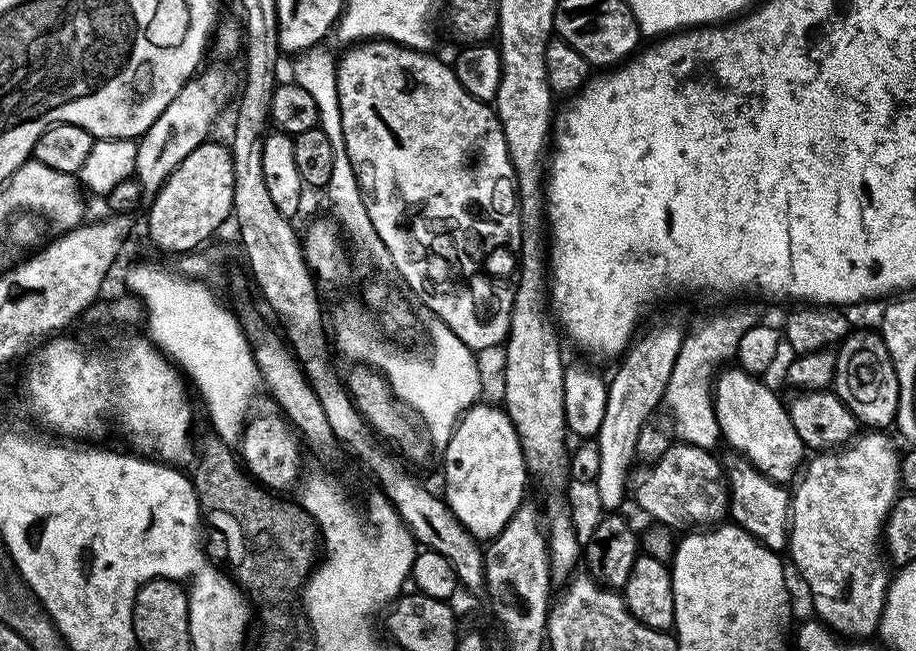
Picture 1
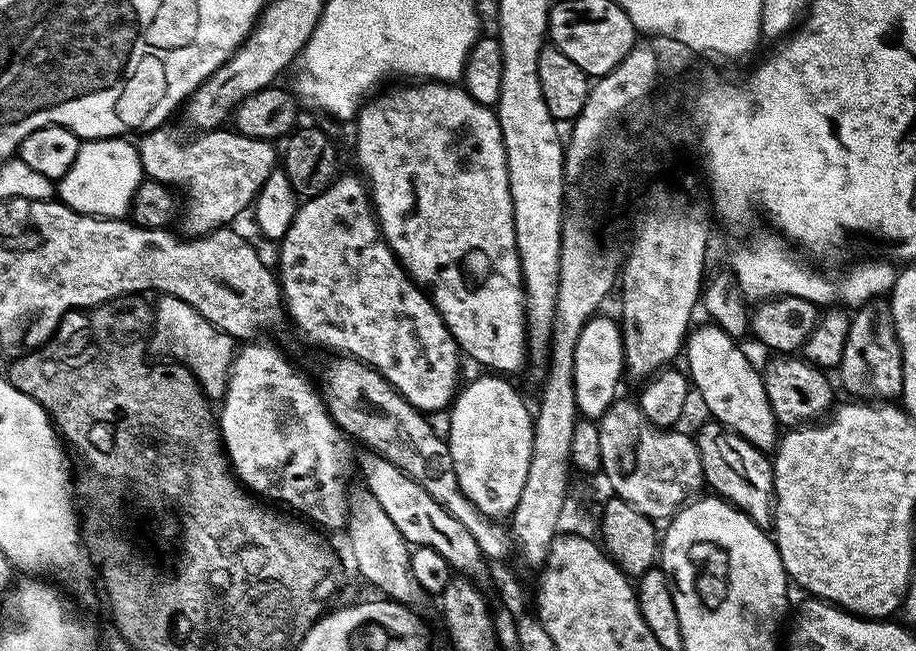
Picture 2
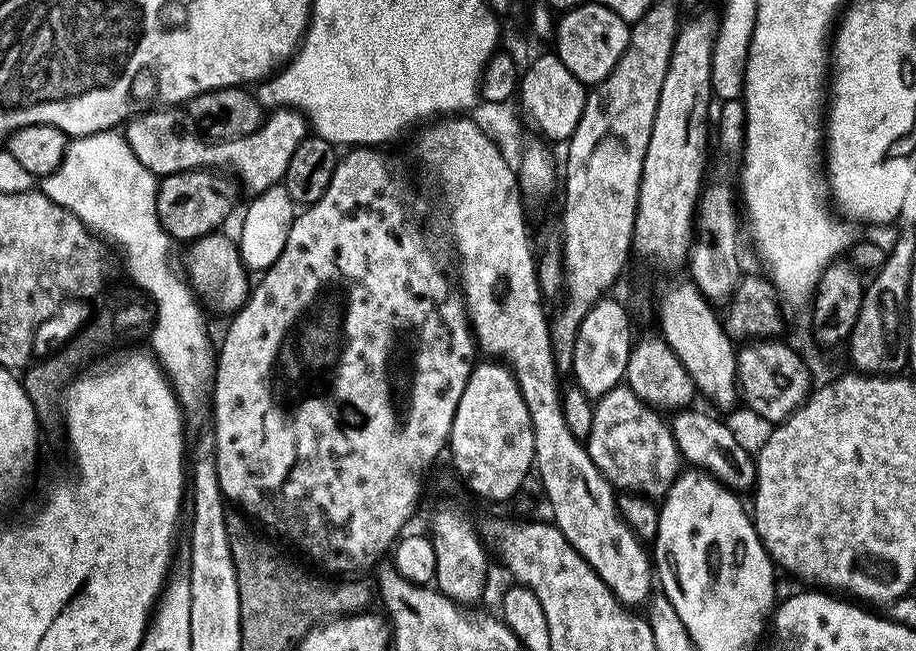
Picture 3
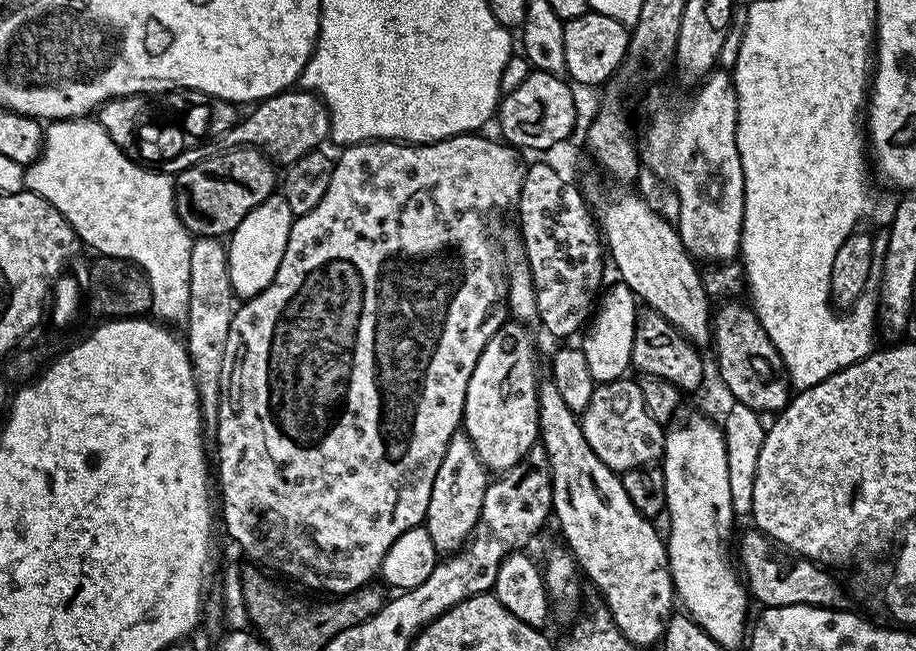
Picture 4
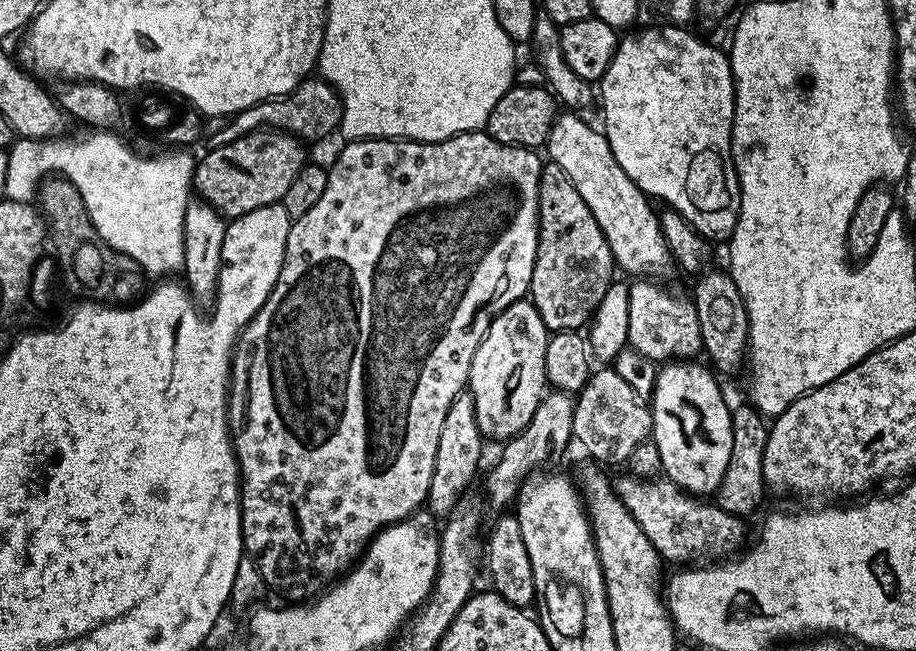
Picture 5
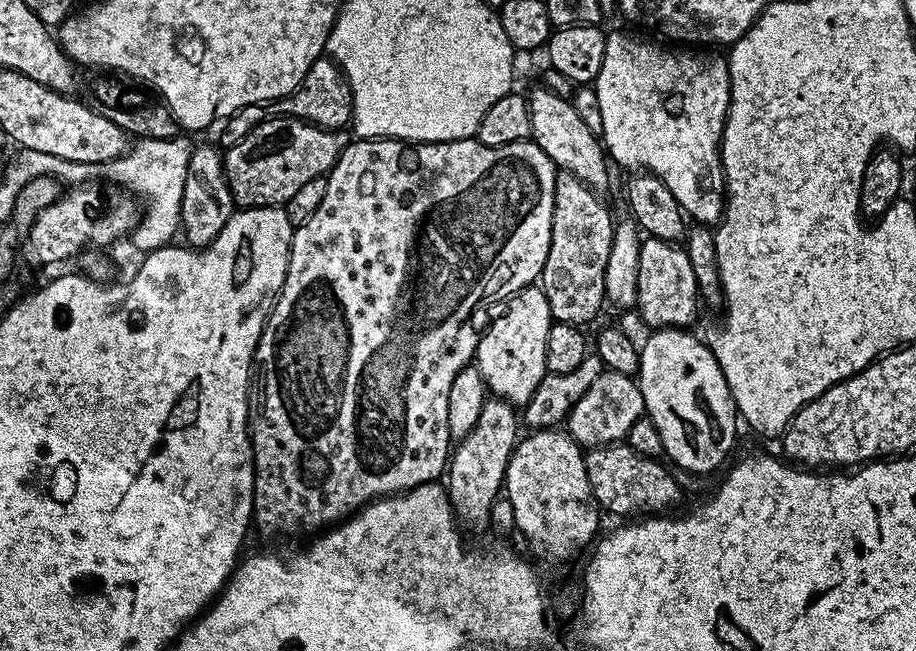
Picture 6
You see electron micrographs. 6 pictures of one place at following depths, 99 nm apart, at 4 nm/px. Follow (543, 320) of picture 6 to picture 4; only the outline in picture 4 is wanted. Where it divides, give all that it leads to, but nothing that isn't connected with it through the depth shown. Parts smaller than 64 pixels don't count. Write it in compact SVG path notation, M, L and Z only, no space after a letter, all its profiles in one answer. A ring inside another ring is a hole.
M505 322L500 325L500 329L492 335L490 342L486 342L478 358L478 366L474 366L474 374L470 374L470 386L466 390L462 431L468 435L470 442L474 442L478 458L492 474L509 472L538 444L540 407L536 393L538 387L536 356L532 353L532 340L524 333L524 328L525 325L520 322Z

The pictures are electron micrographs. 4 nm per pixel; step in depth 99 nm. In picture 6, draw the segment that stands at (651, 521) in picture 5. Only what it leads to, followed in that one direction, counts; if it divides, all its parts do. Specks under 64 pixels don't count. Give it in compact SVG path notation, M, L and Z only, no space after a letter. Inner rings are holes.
M621 442L618 444L604 444L597 448L589 449L584 455L584 461L586 462L586 472L587 477L590 481L591 490L594 492L595 500L601 506L601 509L605 513L612 513L616 516L628 516L624 518L632 518L634 514L642 514L641 516L657 515L662 514L672 510L682 498L682 490L677 482L677 480L660 464L661 461L654 459L653 457L643 456L640 452L636 452L630 447L626 442Z

